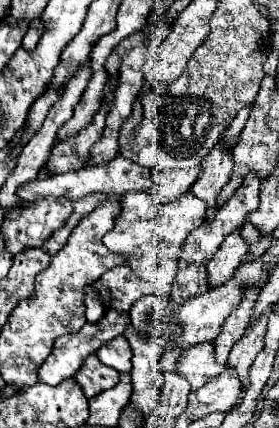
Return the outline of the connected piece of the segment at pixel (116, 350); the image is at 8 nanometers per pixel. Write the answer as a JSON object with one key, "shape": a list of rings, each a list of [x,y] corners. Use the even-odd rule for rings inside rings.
{"shape":[[[116,336],[110,342],[106,342],[96,352],[96,356],[100,358],[102,364],[106,364],[106,366],[110,366],[118,372],[128,372],[132,368],[132,364],[130,364],[130,360],[132,360],[130,346],[128,346],[128,340],[122,338],[122,336]]]}

